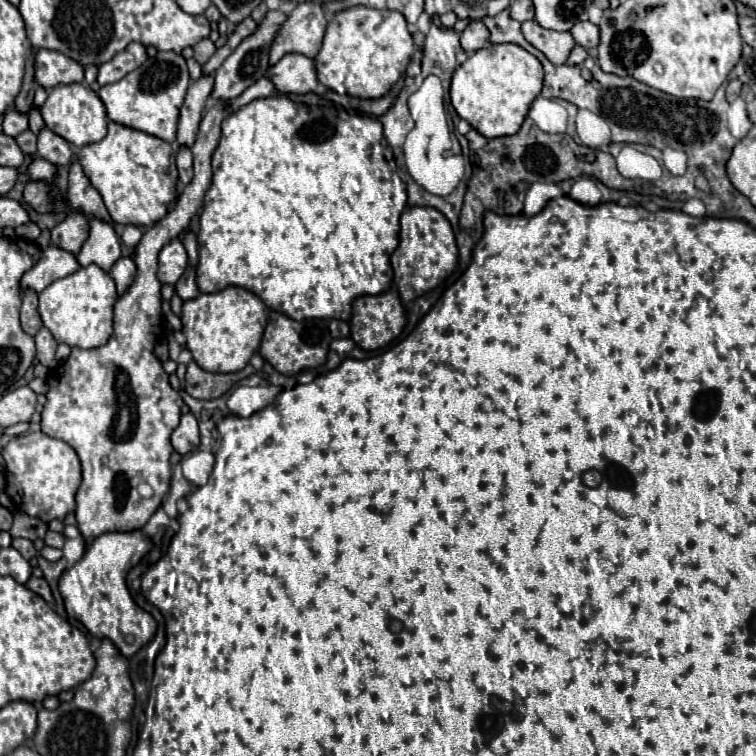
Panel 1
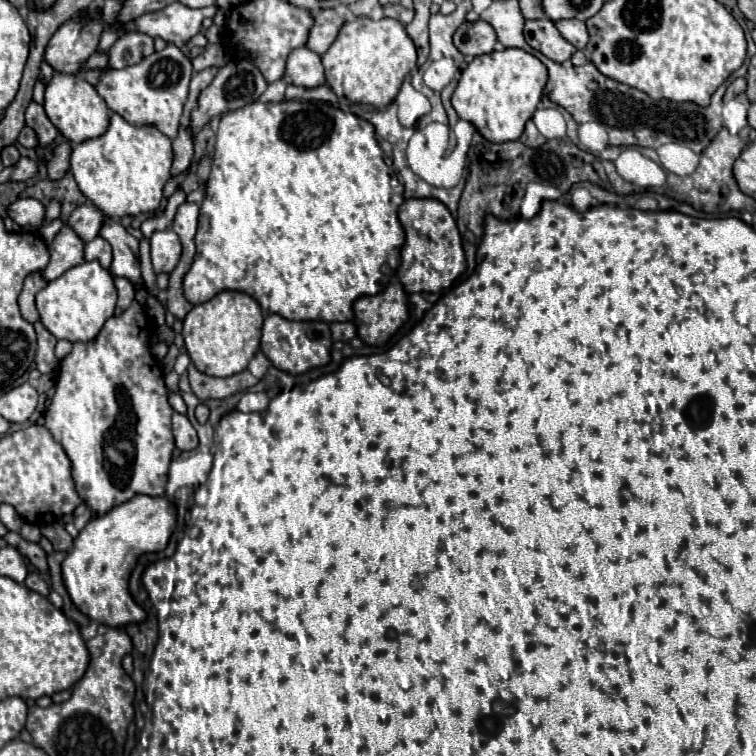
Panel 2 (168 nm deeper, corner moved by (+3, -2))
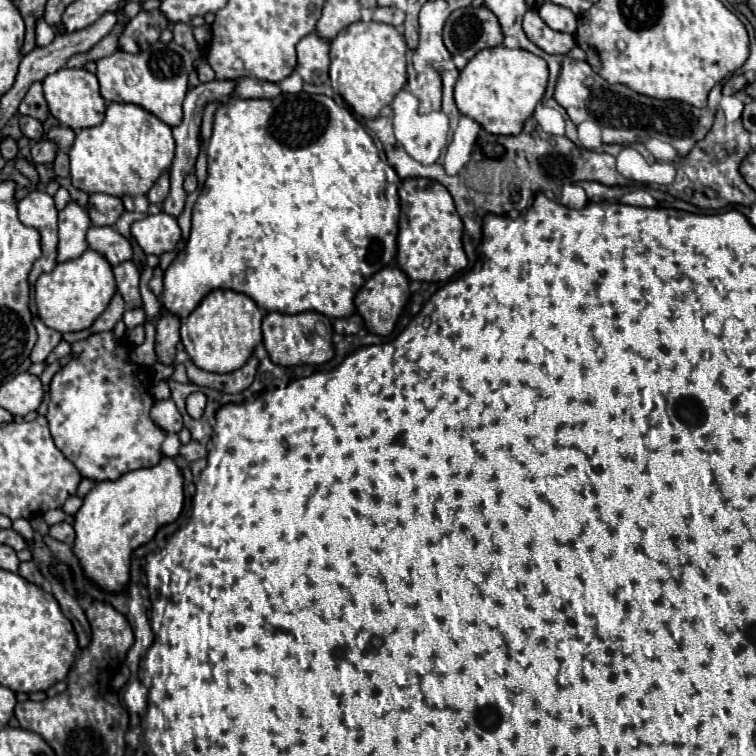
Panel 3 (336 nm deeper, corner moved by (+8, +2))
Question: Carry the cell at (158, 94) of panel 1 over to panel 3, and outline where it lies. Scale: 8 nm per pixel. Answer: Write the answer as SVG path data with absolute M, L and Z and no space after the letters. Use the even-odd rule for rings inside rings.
M157 42L139 54L127 54L127 52L117 50L111 56L97 60L95 74L99 80L101 96L107 102L117 102L117 104L123 102L123 104L141 106L147 112L155 114L159 120L163 120L167 126L175 128L183 120L181 102L183 102L185 92L187 92L187 78L189 78L191 70L193 70L193 56L183 46L179 46L175 42L169 42L169 44ZM123 64L129 64L127 68L131 68L137 74L135 84L129 82L127 70Z

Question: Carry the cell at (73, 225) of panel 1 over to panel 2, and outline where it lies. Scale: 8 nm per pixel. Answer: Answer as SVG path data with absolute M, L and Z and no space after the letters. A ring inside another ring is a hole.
M86 202L82 206L78 206L72 216L68 218L68 226L76 230L76 234L84 240L84 242L90 242L98 236L102 224L106 220L106 214L100 212L100 208L96 208L92 202Z

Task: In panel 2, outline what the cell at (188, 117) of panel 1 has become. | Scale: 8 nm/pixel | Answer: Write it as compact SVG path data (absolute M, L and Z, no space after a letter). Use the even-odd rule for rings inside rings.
M188 126L180 128L178 138L172 142L174 144L174 162L172 162L172 178L186 172L190 162L192 162L192 154L194 154L194 140L192 134L188 130Z

